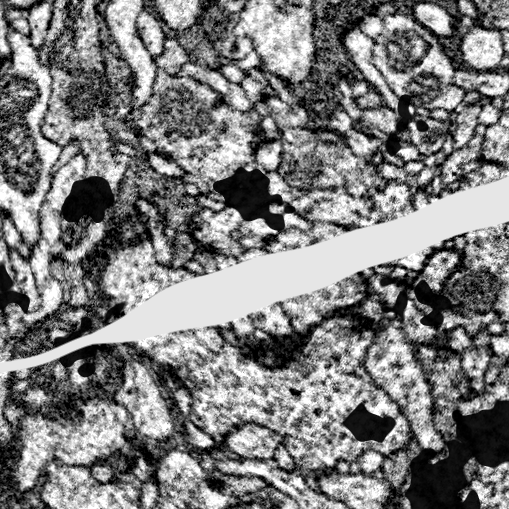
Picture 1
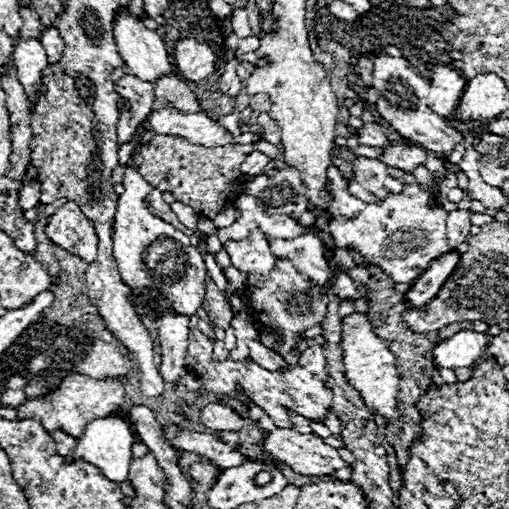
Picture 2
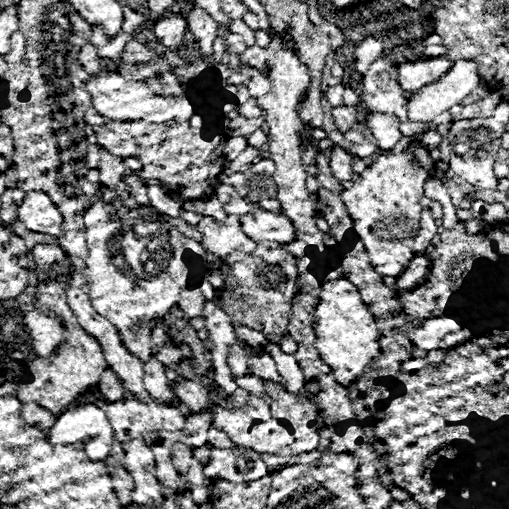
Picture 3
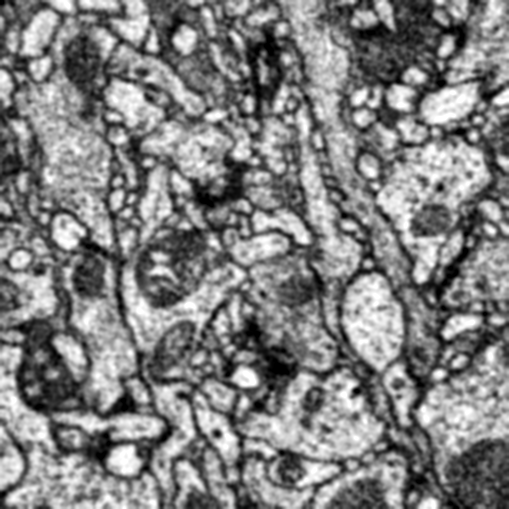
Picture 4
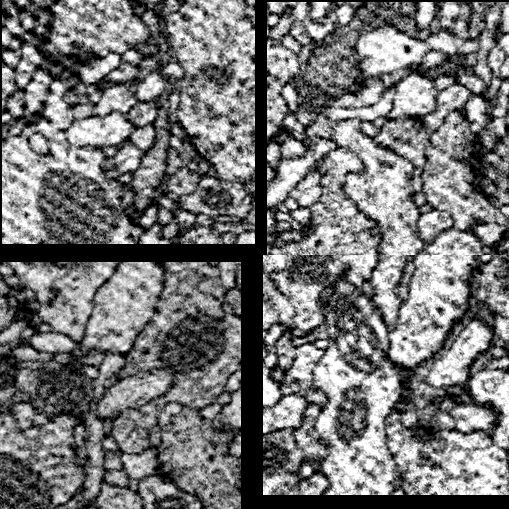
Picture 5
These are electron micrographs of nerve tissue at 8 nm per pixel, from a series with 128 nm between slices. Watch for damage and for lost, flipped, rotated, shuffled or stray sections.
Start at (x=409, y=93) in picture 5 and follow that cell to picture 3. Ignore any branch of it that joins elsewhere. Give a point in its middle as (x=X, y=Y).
(x=122, y=100)

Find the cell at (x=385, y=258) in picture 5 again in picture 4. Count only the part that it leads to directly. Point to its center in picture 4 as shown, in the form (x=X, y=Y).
(x=90, y=277)

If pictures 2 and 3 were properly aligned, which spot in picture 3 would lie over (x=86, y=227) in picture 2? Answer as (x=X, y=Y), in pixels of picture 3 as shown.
(x=58, y=212)

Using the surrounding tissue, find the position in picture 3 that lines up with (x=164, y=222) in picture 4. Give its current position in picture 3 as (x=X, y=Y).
(x=132, y=205)

